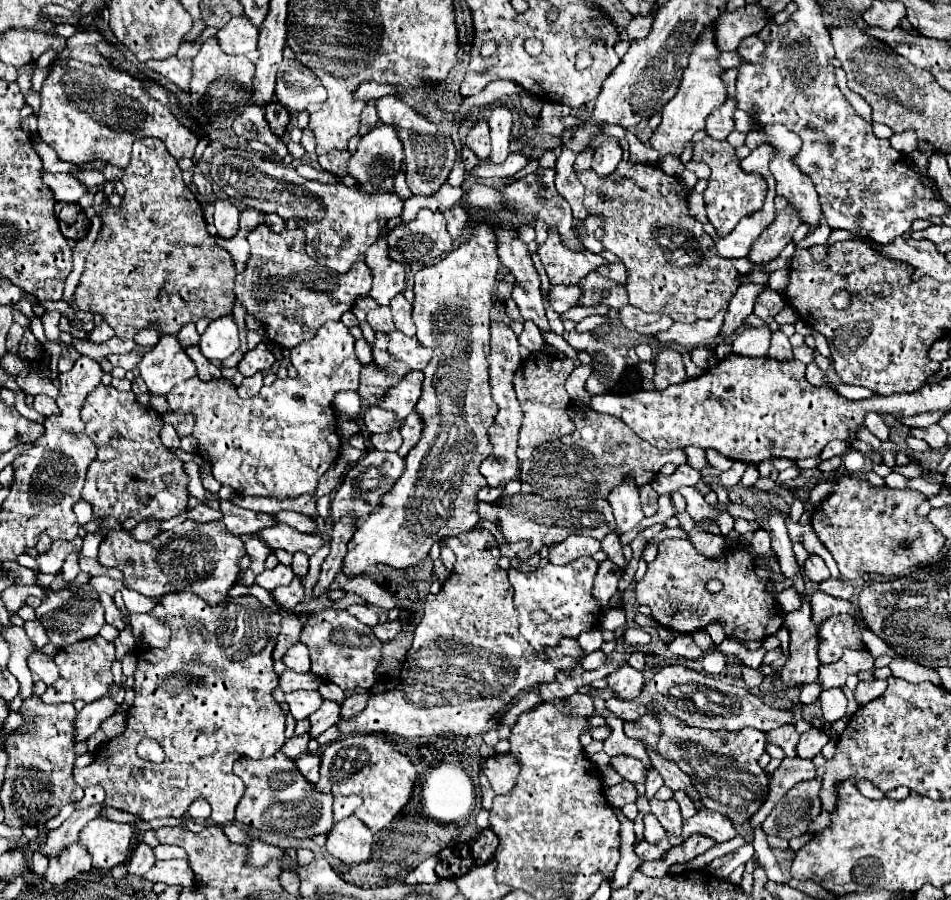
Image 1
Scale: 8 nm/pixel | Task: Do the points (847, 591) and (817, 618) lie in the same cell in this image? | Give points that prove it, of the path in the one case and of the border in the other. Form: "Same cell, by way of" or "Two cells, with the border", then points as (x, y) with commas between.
Two cells, with the border (820, 590), (823, 591), (823, 593), (827, 593), (827, 595), (832, 595), (833, 597), (838, 597), (839, 599), (855, 600)

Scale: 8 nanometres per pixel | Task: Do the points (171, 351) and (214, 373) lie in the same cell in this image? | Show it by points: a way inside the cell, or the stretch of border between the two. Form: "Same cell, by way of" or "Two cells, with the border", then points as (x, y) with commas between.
Two cells, with the border (185, 348), (187, 355), (191, 358), (191, 361), (193, 361), (194, 366), (197, 368), (197, 376)

